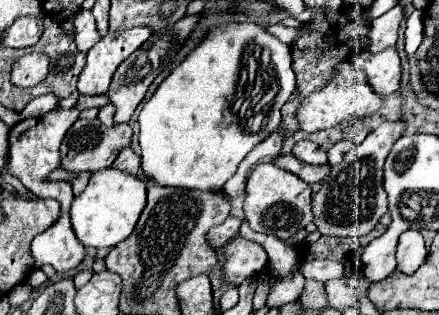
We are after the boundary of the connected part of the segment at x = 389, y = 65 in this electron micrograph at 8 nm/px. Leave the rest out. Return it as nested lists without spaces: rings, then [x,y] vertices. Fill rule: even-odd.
[[[386,48],[380,54],[370,54],[360,68],[366,72],[366,80],[380,94],[388,96],[398,90],[400,84],[400,58],[396,48]]]

